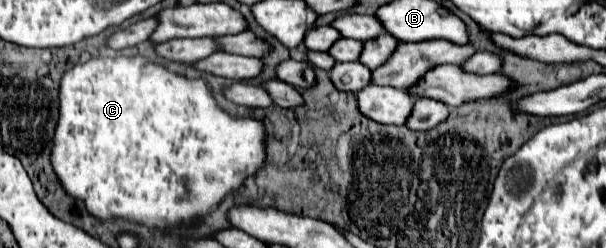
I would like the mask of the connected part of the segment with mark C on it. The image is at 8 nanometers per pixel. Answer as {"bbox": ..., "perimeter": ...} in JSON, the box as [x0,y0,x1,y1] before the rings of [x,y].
{"bbox":[53,46,265,228],"perimeter":[[[108,46],[101,50],[109,50],[107,58],[93,58],[87,64],[77,64],[75,68],[67,70],[63,80],[61,80],[61,96],[59,96],[59,124],[55,128],[55,146],[53,146],[53,170],[57,172],[63,188],[67,194],[73,198],[81,198],[87,204],[87,210],[95,214],[97,218],[111,220],[113,216],[129,218],[133,222],[145,224],[145,226],[155,226],[155,228],[169,228],[177,224],[193,224],[201,214],[207,214],[213,210],[223,196],[229,190],[239,188],[239,184],[255,174],[257,168],[263,166],[265,160],[265,128],[259,120],[253,118],[231,118],[225,110],[217,106],[217,102],[211,98],[211,92],[203,80],[187,80],[183,76],[177,76],[157,64],[147,62],[143,56],[135,58],[125,58],[125,56],[115,56],[115,51]]]}

